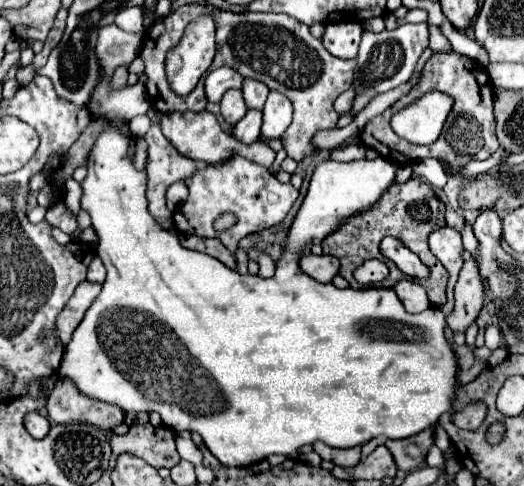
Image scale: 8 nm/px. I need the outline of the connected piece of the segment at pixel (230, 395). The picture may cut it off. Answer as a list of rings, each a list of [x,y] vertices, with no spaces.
[[[106,25],[98,31],[98,43],[96,43],[96,57],[100,59],[100,67],[104,67],[104,75],[100,77],[100,87],[96,87],[96,91],[92,91],[92,101],[88,101],[88,109],[94,117],[102,117],[106,119],[106,129],[98,135],[94,147],[90,149],[90,155],[86,159],[86,177],[84,181],[80,181],[82,187],[82,199],[80,205],[84,211],[88,211],[90,219],[92,219],[92,227],[98,235],[98,255],[102,257],[108,275],[106,281],[102,285],[100,295],[96,297],[96,301],[92,303],[92,307],[86,311],[80,327],[74,331],[72,341],[66,345],[64,351],[64,359],[62,365],[58,369],[60,377],[70,377],[76,387],[94,399],[118,405],[124,411],[144,411],[144,413],[160,413],[162,421],[174,429],[174,431],[190,431],[190,433],[200,433],[206,447],[218,457],[218,461],[222,465],[228,467],[246,467],[258,461],[264,461],[266,457],[280,453],[280,455],[290,455],[296,457],[298,455],[298,447],[302,445],[310,445],[314,441],[324,441],[330,447],[358,447],[368,443],[374,437],[386,437],[386,439],[406,439],[402,435],[416,435],[424,429],[428,429],[430,425],[434,425],[438,421],[438,417],[442,413],[452,411],[452,401],[456,397],[456,387],[458,387],[458,359],[454,353],[454,345],[446,339],[446,315],[436,309],[430,307],[418,315],[412,315],[408,311],[404,311],[400,299],[396,297],[396,293],[392,289],[382,289],[382,287],[372,287],[372,289],[338,289],[332,283],[318,283],[314,279],[310,279],[298,265],[298,259],[302,257],[302,247],[308,241],[322,241],[326,235],[330,235],[334,229],[338,229],[342,225],[344,219],[348,219],[350,215],[364,211],[368,207],[372,207],[378,197],[394,183],[394,173],[396,173],[396,163],[392,163],[390,159],[378,157],[374,161],[370,159],[362,159],[362,161],[334,161],[328,159],[320,165],[316,165],[314,175],[310,179],[310,187],[308,187],[308,195],[292,223],[292,229],[288,233],[288,251],[282,255],[282,259],[276,265],[276,273],[270,279],[260,279],[256,275],[240,275],[238,271],[232,271],[228,267],[224,267],[220,261],[212,259],[210,255],[202,255],[198,251],[190,251],[184,249],[180,245],[180,239],[174,231],[166,231],[162,229],[156,219],[150,215],[148,211],[148,199],[146,199],[146,181],[148,175],[146,171],[138,171],[134,167],[134,155],[130,153],[130,139],[126,135],[122,135],[122,127],[128,125],[134,117],[138,115],[146,115],[152,109],[152,101],[148,97],[146,87],[142,85],[134,85],[134,87],[126,87],[126,89],[112,89],[110,87],[110,79],[112,73],[116,71],[116,67],[120,65],[130,65],[138,55],[140,55],[140,47],[144,45],[144,31],[140,33],[128,33],[122,31],[118,25]]]

